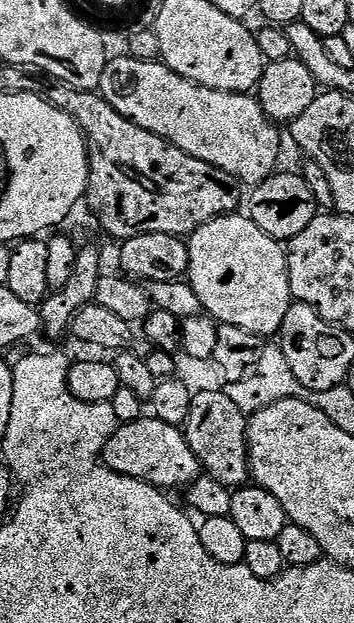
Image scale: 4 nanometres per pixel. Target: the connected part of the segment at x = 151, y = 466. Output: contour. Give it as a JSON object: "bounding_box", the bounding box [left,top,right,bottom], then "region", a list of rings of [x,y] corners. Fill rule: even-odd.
{"bounding_box":[101,415,201,491],"region":[[[144,415],[138,417],[135,421],[120,424],[113,436],[105,443],[101,461],[115,473],[144,481],[153,486],[154,489],[164,491],[172,491],[171,489],[186,490],[201,476],[199,460],[197,455],[193,455],[193,447],[189,447],[186,432],[180,426],[161,423],[161,419],[157,419],[154,415]]]}

